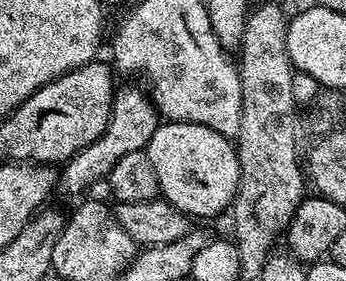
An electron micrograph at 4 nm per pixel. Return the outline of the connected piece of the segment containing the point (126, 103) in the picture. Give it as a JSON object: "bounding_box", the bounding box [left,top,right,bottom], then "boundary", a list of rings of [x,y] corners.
{"bounding_box":[59,86,159,195],"boundary":[[[140,86],[125,87],[113,96],[113,109],[107,123],[107,129],[94,143],[87,145],[78,155],[72,155],[60,168],[59,187],[69,195],[77,195],[88,189],[92,183],[104,180],[115,169],[115,165],[123,157],[136,151],[145,151],[148,148],[155,129],[159,126],[157,107],[152,98]]]}

